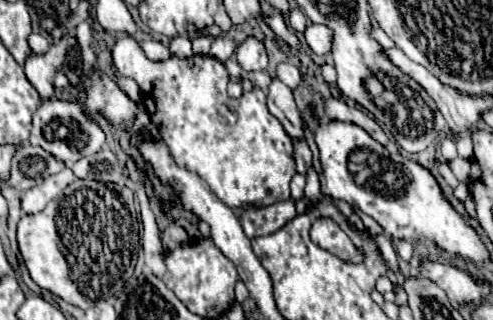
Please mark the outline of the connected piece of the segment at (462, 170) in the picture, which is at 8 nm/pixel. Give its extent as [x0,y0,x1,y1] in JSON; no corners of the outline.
[449,159,471,183]

